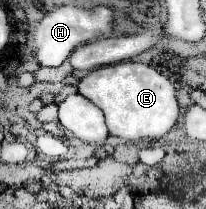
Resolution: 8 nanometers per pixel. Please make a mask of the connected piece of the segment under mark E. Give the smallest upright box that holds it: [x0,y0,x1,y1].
[78,61,180,141]

